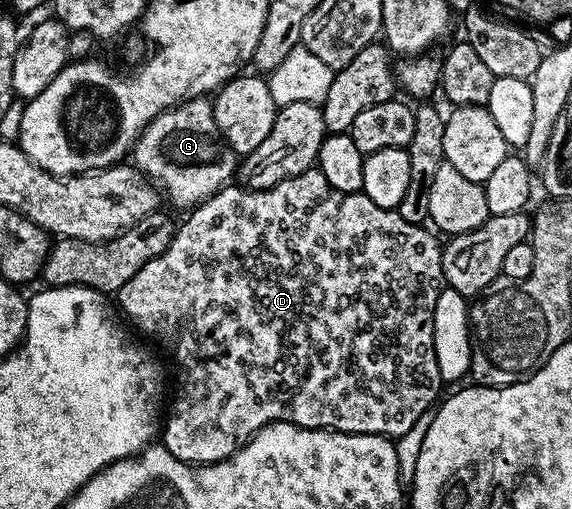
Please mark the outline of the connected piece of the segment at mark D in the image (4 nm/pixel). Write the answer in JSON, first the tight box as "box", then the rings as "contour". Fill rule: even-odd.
{"box":[118,168,446,464],"contour":[[[319,168],[282,180],[265,190],[250,190],[239,184],[223,186],[185,218],[188,219],[177,225],[174,240],[166,252],[130,276],[118,291],[118,306],[126,318],[128,313],[127,321],[133,327],[136,325],[141,335],[149,334],[154,341],[161,342],[180,369],[176,399],[168,410],[168,419],[162,422],[162,444],[174,457],[193,464],[221,462],[239,452],[252,435],[272,422],[289,422],[311,430],[341,430],[347,434],[401,436],[410,432],[419,417],[433,409],[442,388],[434,352],[434,308],[446,283],[440,255],[442,246],[439,241],[436,243],[437,235],[431,229],[402,220],[399,209],[378,208],[363,192],[338,192]]]}

